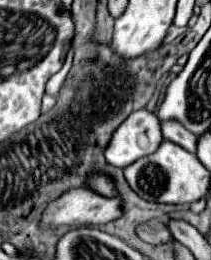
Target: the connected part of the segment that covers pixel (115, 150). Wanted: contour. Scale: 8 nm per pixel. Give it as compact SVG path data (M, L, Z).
M137 110L115 130L105 148L105 160L111 166L125 168L137 158L153 154L161 140L159 118L149 110Z

